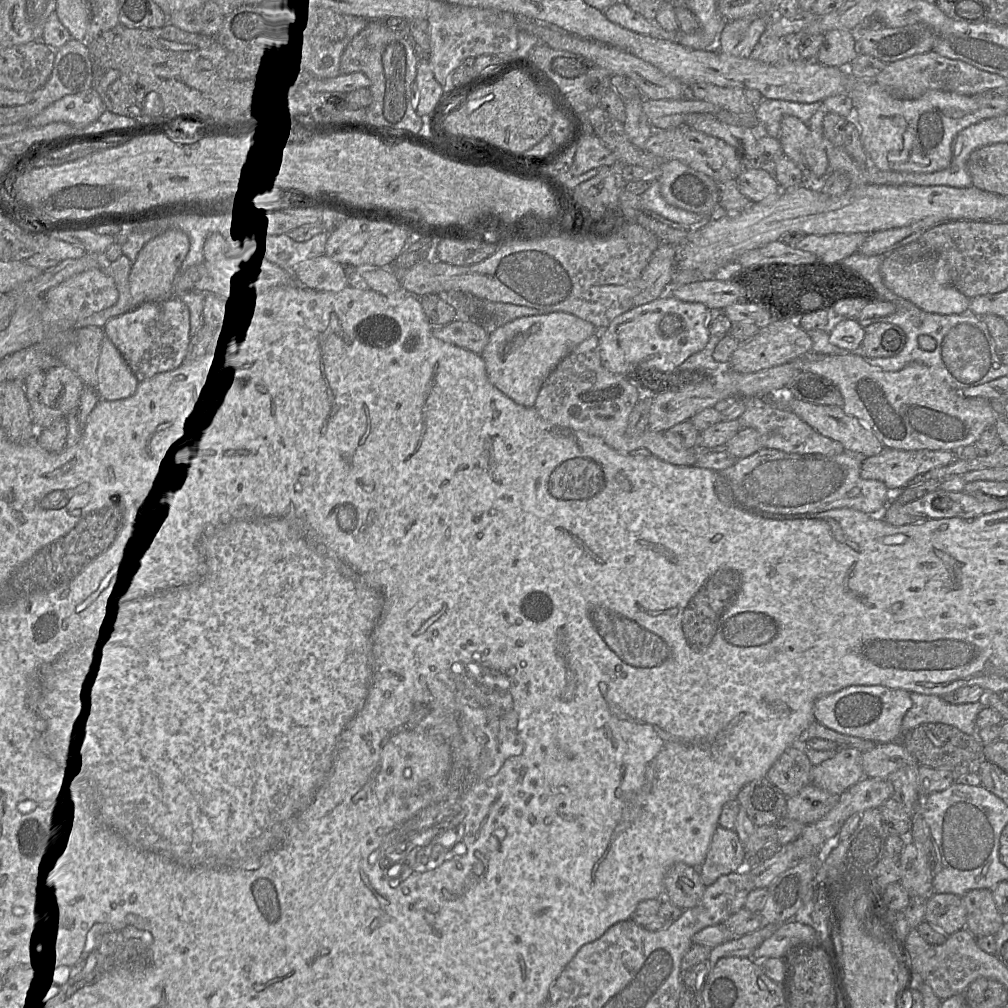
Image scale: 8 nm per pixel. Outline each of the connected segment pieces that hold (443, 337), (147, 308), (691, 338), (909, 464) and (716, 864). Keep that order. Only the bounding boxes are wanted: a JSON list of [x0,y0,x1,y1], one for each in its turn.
[[433,319,490,355],[103,296,190,381],[600,294,712,376],[860,448,957,494],[699,826,746,885]]

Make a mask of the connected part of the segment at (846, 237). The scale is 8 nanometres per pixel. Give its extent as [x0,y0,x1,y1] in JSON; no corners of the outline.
[793,233,867,264]

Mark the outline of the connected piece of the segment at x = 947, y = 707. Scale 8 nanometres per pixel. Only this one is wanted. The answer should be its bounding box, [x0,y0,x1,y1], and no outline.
[901,692,986,735]

